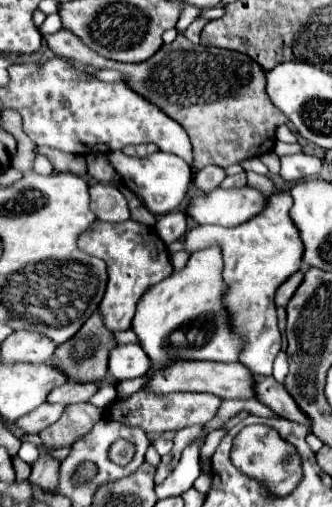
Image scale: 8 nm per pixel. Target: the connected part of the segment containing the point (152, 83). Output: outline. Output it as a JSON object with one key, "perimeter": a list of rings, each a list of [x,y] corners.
{"perimeter":[[[68,29],[44,35],[54,55],[92,65],[98,69],[118,69],[128,75],[126,83],[142,97],[158,105],[164,113],[176,119],[186,131],[194,147],[192,169],[200,171],[206,165],[228,167],[244,159],[260,157],[274,149],[274,127],[288,119],[272,105],[266,95],[266,73],[244,53],[218,47],[202,47],[178,35],[174,43],[162,49],[144,63],[116,63],[100,57]]]}

